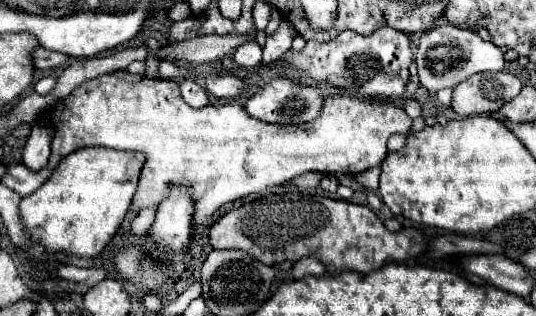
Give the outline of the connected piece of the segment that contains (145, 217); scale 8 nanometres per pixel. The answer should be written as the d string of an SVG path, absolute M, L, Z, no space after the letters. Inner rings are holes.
M146 209L142 211L134 221L132 221L132 235L136 241L142 241L146 231L150 229L150 225L154 223L154 215L156 215L156 209Z

